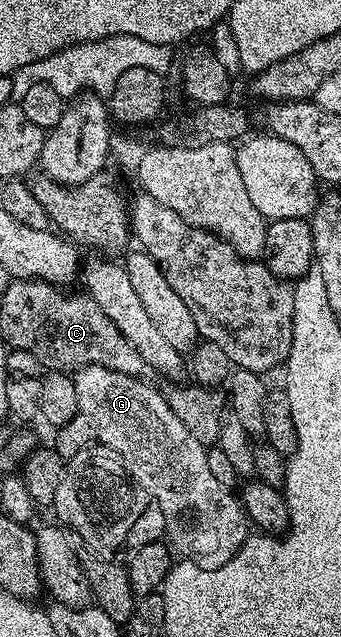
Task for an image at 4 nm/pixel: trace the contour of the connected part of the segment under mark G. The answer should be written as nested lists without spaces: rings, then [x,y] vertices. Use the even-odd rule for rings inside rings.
[[[96,363],[78,368],[73,375],[77,385],[77,401],[79,410],[95,426],[95,438],[102,446],[113,449],[123,460],[132,483],[145,493],[149,493],[161,505],[163,526],[170,546],[180,551],[182,558],[188,563],[196,563],[198,567],[220,567],[225,565],[239,552],[241,545],[249,538],[249,520],[236,492],[223,487],[212,476],[206,461],[208,448],[200,443],[177,417],[167,404],[164,392],[154,391],[142,378],[117,373],[108,367]]]

